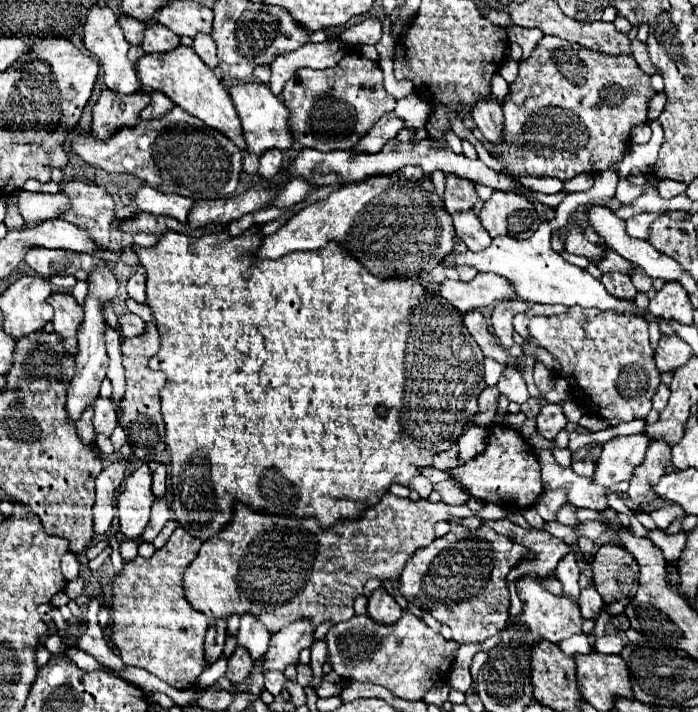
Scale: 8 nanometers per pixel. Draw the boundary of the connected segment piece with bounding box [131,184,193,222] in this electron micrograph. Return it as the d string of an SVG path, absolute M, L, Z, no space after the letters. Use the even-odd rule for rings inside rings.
M147 184L139 186L137 192L131 196L131 200L137 204L141 212L163 214L181 222L187 220L187 212L191 210L191 204L193 204L191 198L185 198L179 194L163 194Z

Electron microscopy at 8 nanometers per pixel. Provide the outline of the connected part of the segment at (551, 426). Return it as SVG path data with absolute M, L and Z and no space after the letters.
M547 402L539 416L537 416L537 428L539 428L539 434L547 440L553 440L557 436L559 430L563 430L567 424L567 418L563 414L563 408L561 404L551 404Z

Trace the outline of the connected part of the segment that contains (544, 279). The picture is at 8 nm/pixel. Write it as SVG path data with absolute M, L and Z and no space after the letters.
M551 220L551 222L541 222L537 232L529 240L515 240L511 236L497 236L497 238L493 238L491 246L481 252L469 252L469 250L465 254L451 252L445 258L445 264L447 266L467 264L467 266L475 266L479 272L493 272L493 274L505 276L515 284L517 298L521 298L521 300L539 302L539 304L563 304L563 306L579 304L583 308L615 310L615 312L627 312L627 314L641 316L649 324L657 324L657 326L665 324L663 318L653 316L649 310L637 312L635 300L615 298L613 294L609 294L605 290L601 280L593 278L587 270L569 264L561 254L557 254L551 248L551 236L553 236L553 230L557 230L557 228L559 228L559 224L555 220Z

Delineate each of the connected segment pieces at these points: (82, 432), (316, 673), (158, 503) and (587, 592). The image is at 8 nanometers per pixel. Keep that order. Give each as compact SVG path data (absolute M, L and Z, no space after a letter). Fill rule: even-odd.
M93 404L85 408L85 412L81 414L81 418L77 420L77 428L79 428L79 436L83 436L85 440L95 440L95 430L91 424L93 418Z
M315 640L311 644L311 668L313 668L313 680L311 680L311 688L317 688L321 684L321 666L327 660L327 644L325 640Z
M155 498L153 502L153 508L151 508L151 520L143 532L143 540L147 542L153 542L153 538L161 532L161 528L165 526L165 522L169 520L169 504L167 504L167 498Z
M589 582L585 588L581 588L581 596L579 596L577 604L581 608L581 616L583 618L595 618L595 616L599 616L599 612L601 612L605 602L601 600L601 596L595 590L593 582Z

